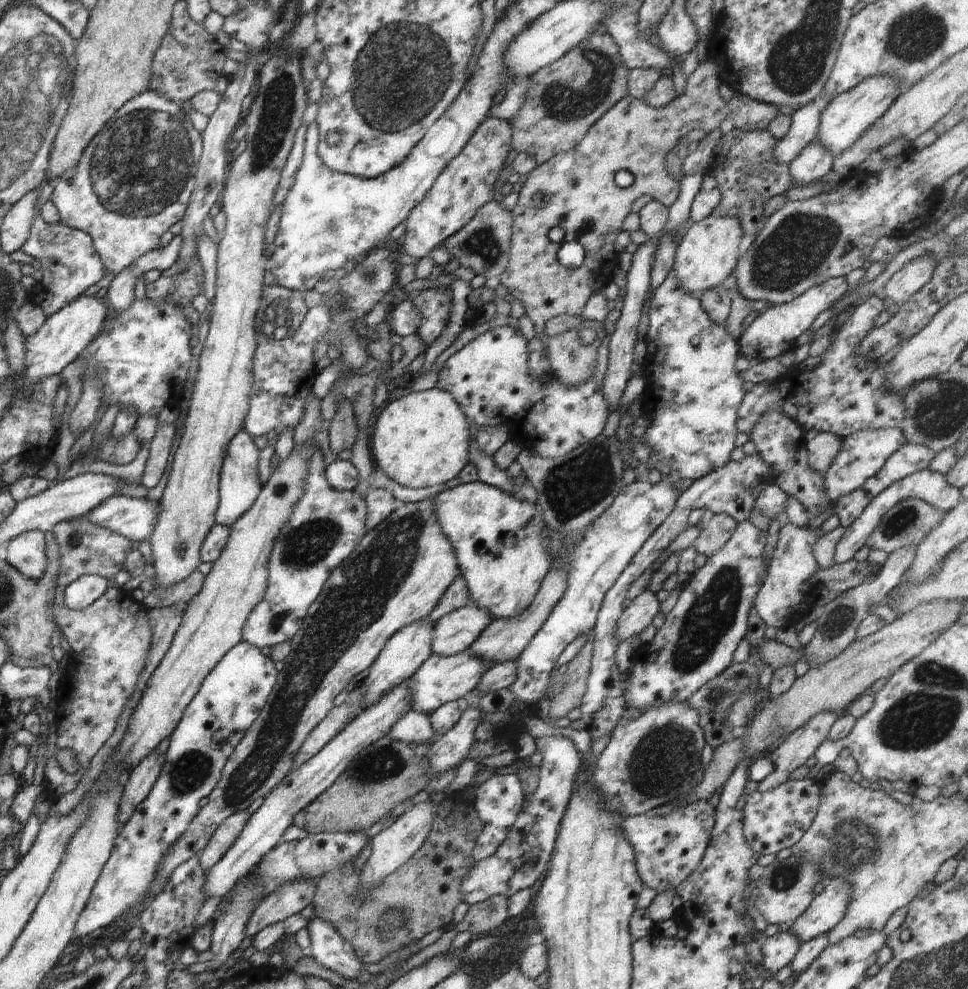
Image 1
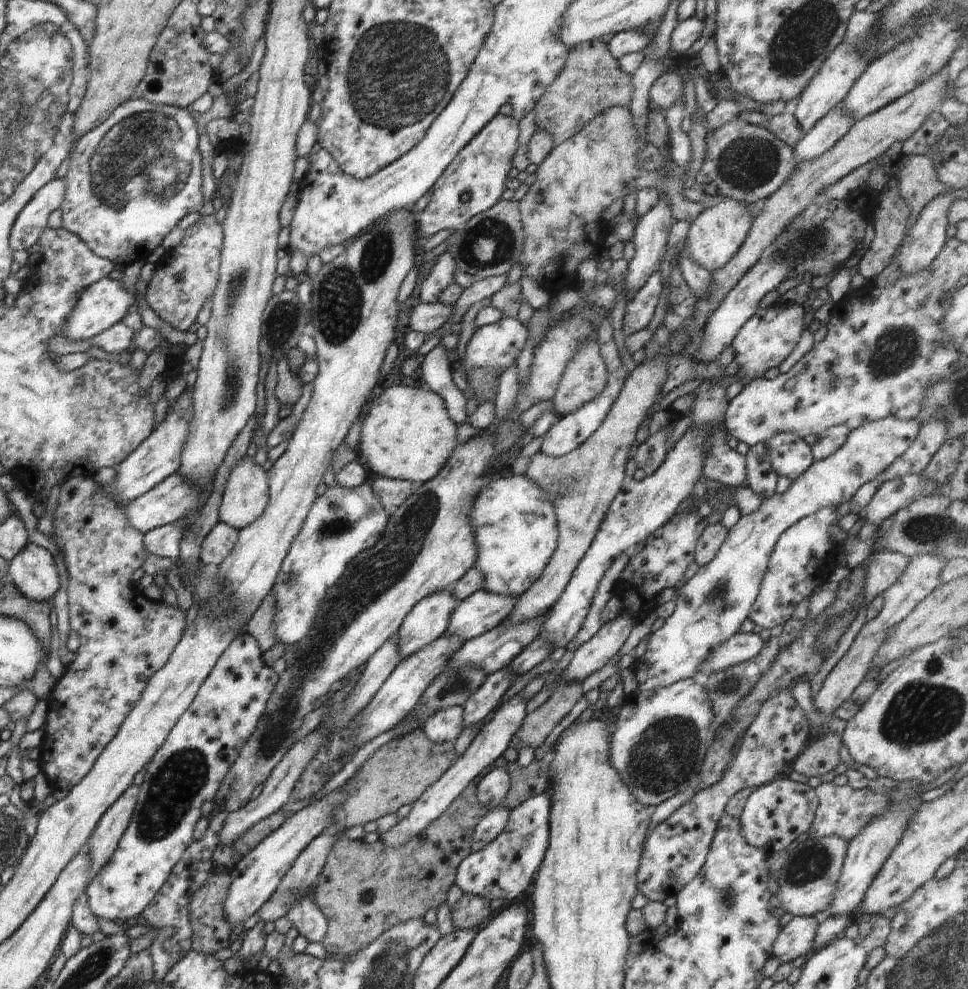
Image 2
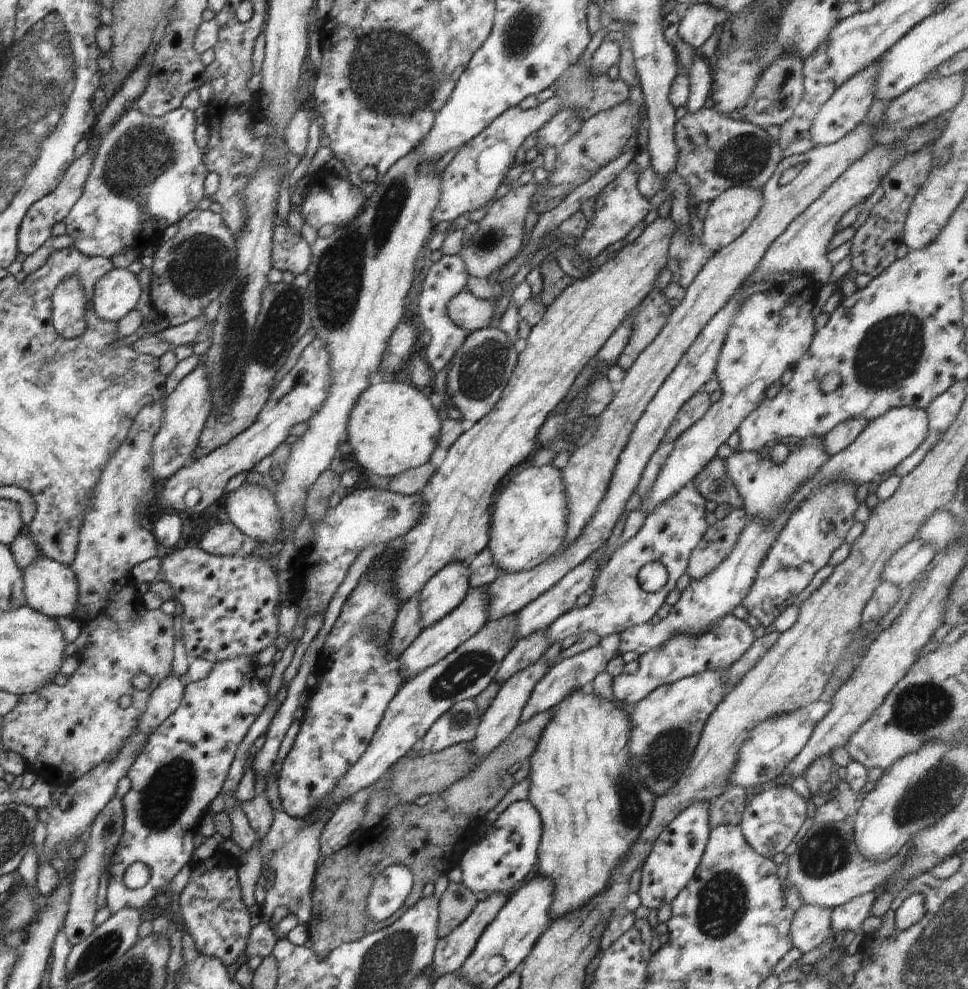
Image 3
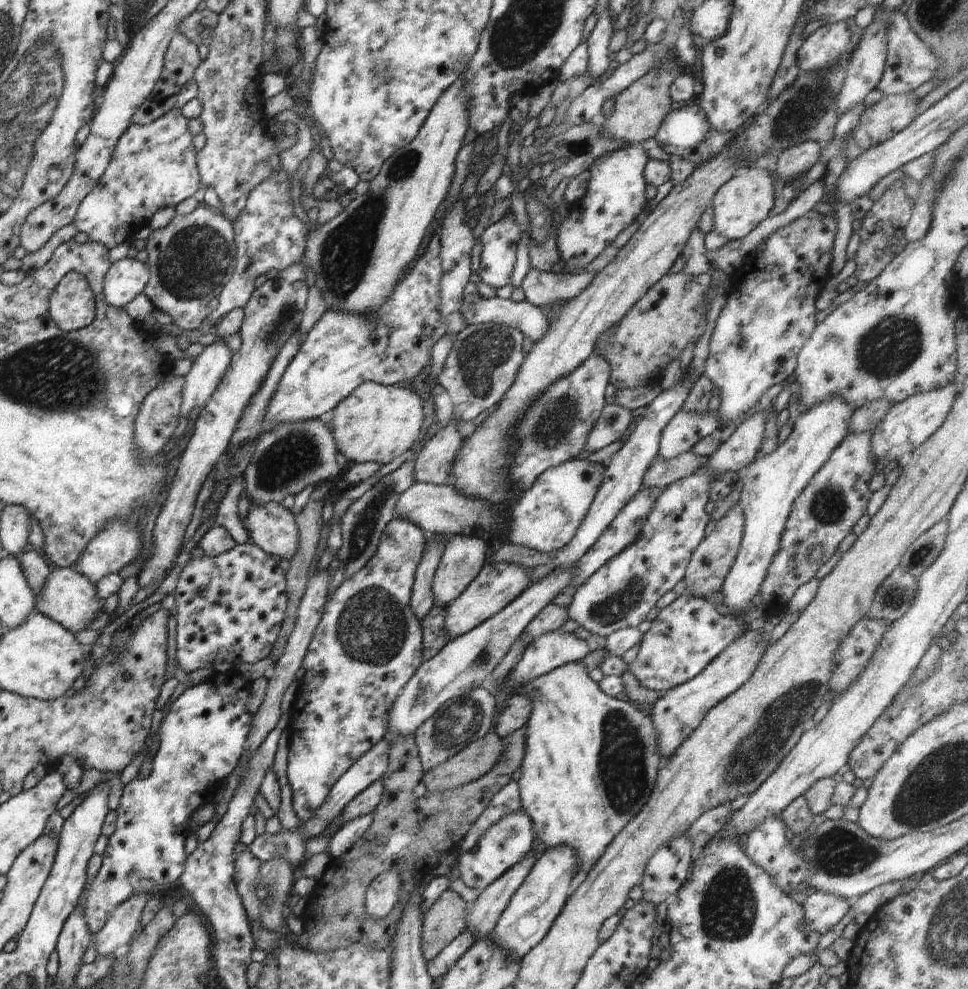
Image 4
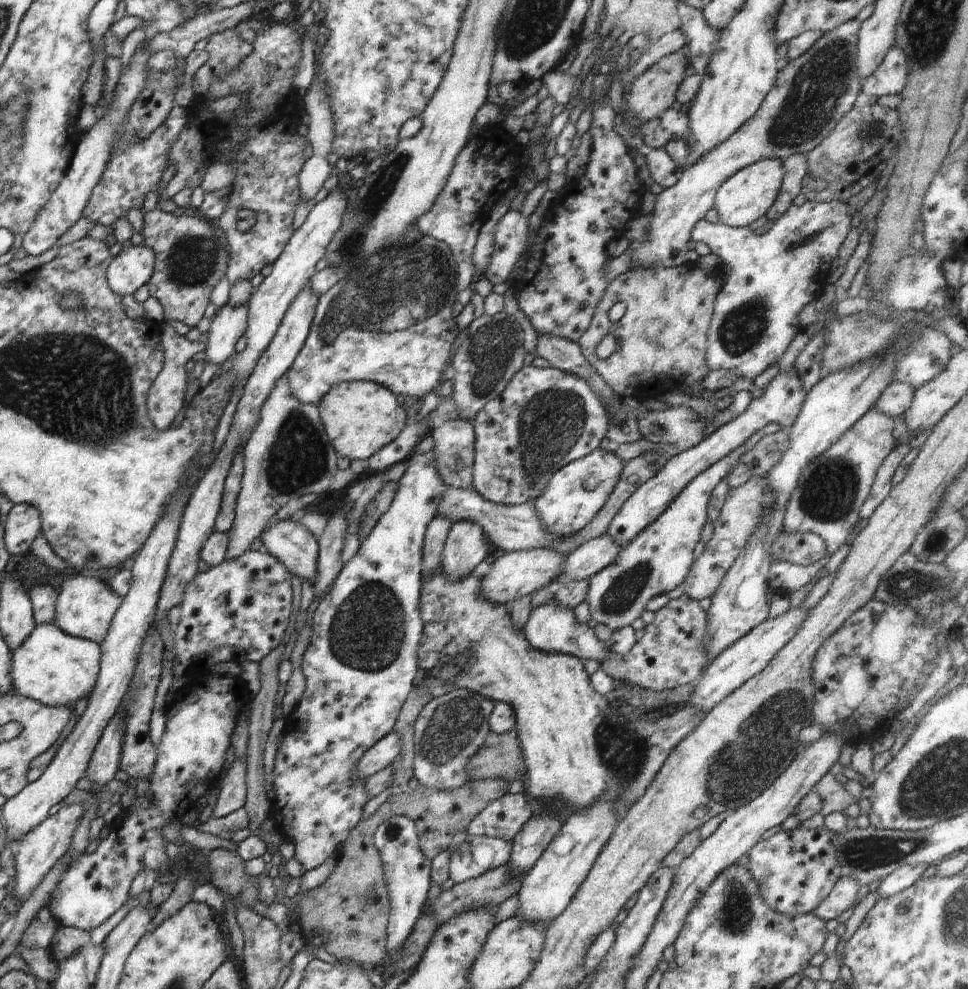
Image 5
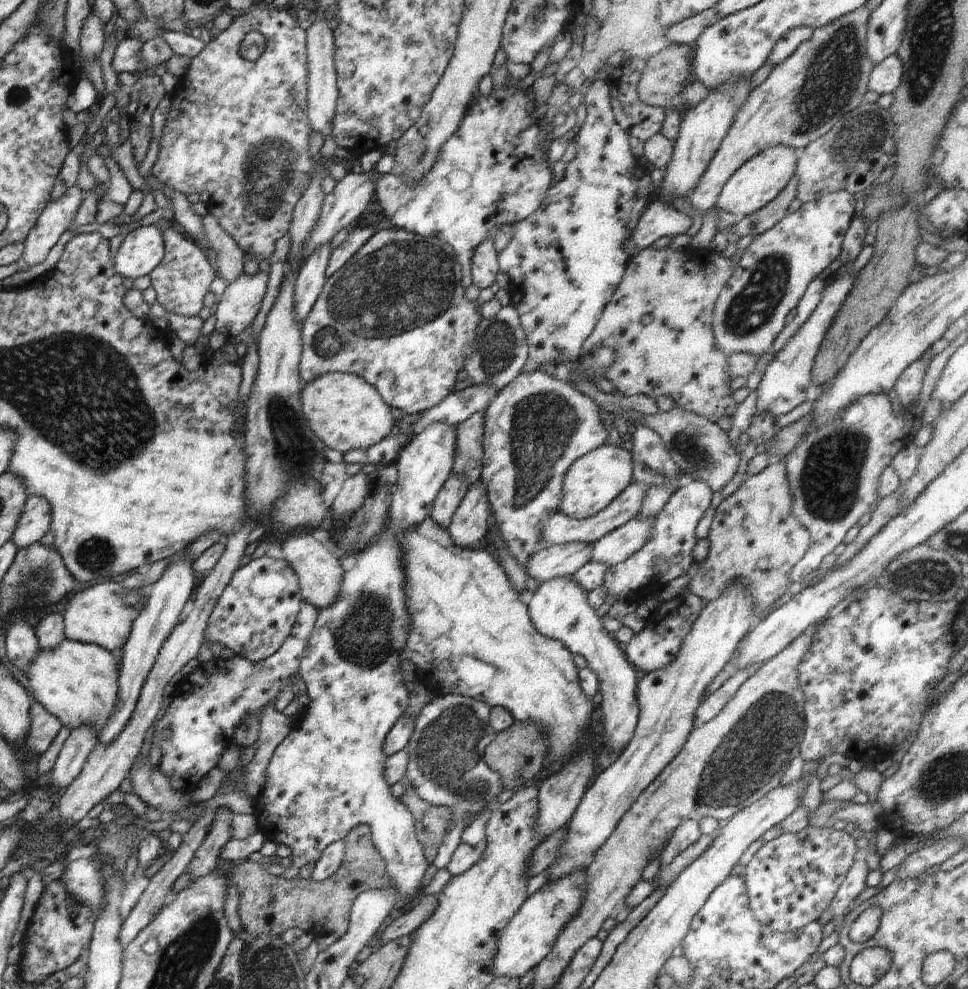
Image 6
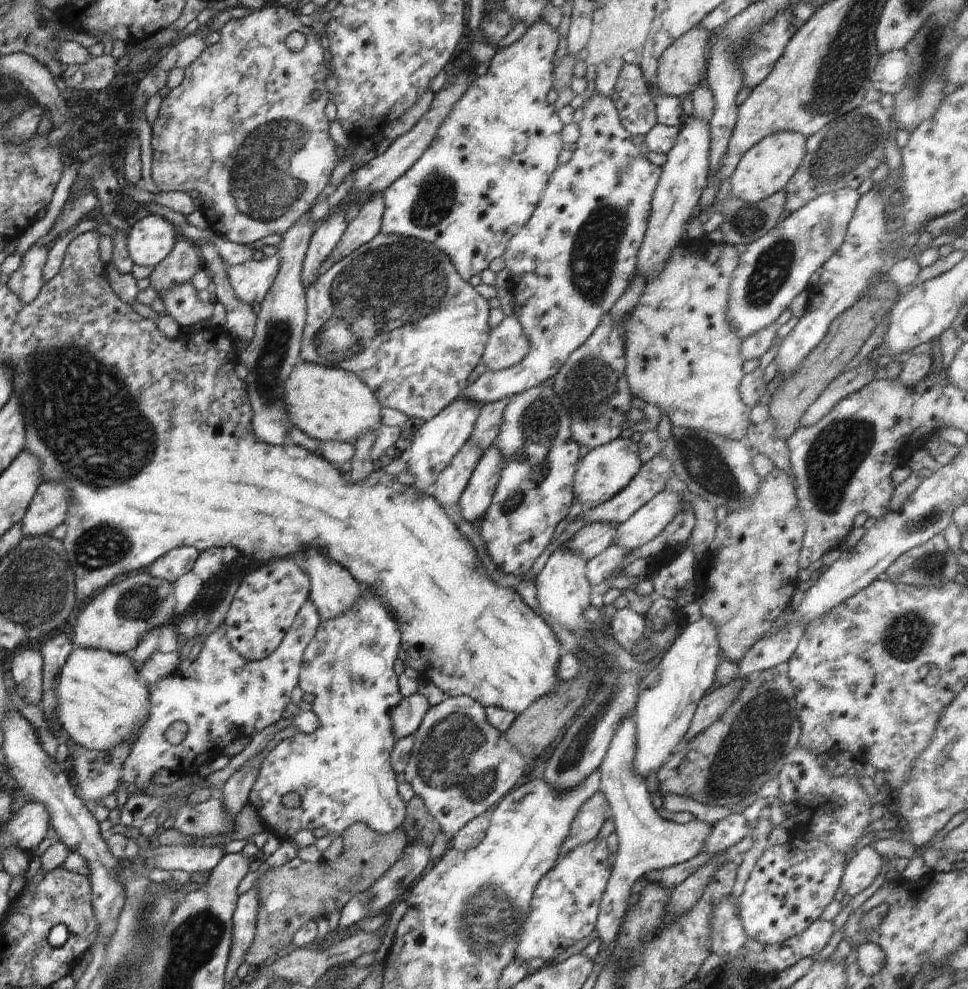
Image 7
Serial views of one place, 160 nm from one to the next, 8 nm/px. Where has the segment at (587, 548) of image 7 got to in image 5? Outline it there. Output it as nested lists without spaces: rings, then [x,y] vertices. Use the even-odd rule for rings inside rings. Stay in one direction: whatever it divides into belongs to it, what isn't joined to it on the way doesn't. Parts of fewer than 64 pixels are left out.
[[[528,549],[512,551],[504,554],[492,564],[490,572],[485,574],[481,582],[481,593],[485,599],[494,604],[510,605],[514,600],[532,594],[556,579],[565,563],[568,554],[563,555],[552,549]]]

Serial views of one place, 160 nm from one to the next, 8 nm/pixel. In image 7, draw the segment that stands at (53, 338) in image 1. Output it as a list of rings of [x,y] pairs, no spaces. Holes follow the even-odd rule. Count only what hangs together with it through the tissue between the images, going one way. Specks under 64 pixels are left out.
[[[150,213],[130,227],[127,252],[134,265],[155,267],[170,254],[178,238],[169,220]]]

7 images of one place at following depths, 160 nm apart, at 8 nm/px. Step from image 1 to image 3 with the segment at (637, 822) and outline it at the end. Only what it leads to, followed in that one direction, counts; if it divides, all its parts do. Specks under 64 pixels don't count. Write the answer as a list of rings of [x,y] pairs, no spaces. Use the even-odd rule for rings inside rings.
[[[822,699],[756,725],[740,747],[734,772],[730,777],[729,788],[738,785],[746,789],[778,778],[786,765],[805,747],[814,727],[828,714],[830,707],[830,701]],[[710,801],[690,805],[683,810],[655,840],[651,853],[643,862],[641,883],[638,893],[641,905],[650,910],[670,904],[688,882],[700,864],[710,831],[708,824]]]

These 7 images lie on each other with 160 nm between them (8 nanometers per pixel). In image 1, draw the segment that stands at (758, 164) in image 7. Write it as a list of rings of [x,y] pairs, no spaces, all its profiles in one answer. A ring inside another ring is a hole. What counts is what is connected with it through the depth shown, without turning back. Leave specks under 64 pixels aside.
[[[707,216],[698,222],[691,223],[683,237],[679,240],[676,248],[675,261],[673,268],[675,277],[678,277],[679,287],[685,290],[685,293],[701,293],[713,286],[725,284],[727,279],[733,274],[740,255],[738,254],[738,244],[745,235],[744,229],[737,218],[731,216],[717,217]]]

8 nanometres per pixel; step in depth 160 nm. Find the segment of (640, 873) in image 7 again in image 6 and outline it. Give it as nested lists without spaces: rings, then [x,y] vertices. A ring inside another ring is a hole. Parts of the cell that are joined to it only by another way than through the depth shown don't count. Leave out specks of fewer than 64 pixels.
[[[574,575],[541,582],[537,590],[526,597],[525,603],[535,629],[549,639],[560,641],[574,654],[584,656],[587,667],[598,676],[605,745],[610,752],[619,755],[631,741],[639,719],[636,685],[640,674],[629,663],[625,648],[608,635],[597,611],[588,603],[587,592],[575,581]]]

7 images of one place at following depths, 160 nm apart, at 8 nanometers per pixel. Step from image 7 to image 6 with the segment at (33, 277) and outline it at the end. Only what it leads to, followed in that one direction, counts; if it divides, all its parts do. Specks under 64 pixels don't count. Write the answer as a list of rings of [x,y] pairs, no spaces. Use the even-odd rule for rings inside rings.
[[[75,184],[60,199],[47,204],[23,242],[24,251],[20,258],[25,267],[30,268],[46,260],[60,236],[69,230],[85,196],[86,193]]]

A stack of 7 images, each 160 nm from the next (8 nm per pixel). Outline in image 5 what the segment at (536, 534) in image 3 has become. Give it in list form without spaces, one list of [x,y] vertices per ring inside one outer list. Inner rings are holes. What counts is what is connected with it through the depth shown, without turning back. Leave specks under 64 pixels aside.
[[[598,448],[555,472],[542,494],[531,502],[543,525],[559,537],[580,532],[606,504],[621,477],[624,462],[615,453]]]

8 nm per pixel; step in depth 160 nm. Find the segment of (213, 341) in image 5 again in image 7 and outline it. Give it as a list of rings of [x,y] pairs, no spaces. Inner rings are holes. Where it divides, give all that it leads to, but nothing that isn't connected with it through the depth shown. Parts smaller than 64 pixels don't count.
[[[278,254],[271,255],[263,260],[245,261],[231,265],[225,262],[227,275],[234,289],[234,294],[247,305],[262,302],[266,293],[273,285],[281,265]]]

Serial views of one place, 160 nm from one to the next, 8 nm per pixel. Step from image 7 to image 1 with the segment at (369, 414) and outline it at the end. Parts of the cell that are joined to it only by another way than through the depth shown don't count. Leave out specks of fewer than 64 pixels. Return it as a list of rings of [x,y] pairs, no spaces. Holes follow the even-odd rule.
[[[426,384],[407,395],[385,402],[373,419],[370,450],[376,468],[403,486],[426,488],[442,484],[458,473],[469,460],[470,420],[453,394]]]

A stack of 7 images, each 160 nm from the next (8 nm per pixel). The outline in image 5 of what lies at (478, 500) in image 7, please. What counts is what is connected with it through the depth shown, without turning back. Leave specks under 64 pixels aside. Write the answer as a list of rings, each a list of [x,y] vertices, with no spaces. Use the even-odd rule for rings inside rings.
[[[471,520],[452,523],[443,548],[440,570],[452,580],[470,574],[488,554],[488,538]]]

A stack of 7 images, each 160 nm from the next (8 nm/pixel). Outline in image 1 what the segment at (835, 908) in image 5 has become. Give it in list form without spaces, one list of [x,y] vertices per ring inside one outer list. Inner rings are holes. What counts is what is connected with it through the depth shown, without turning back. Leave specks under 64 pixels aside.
[[[790,929],[766,936],[761,940],[761,964],[768,972],[777,973],[783,966],[792,962],[800,947],[801,942]]]

